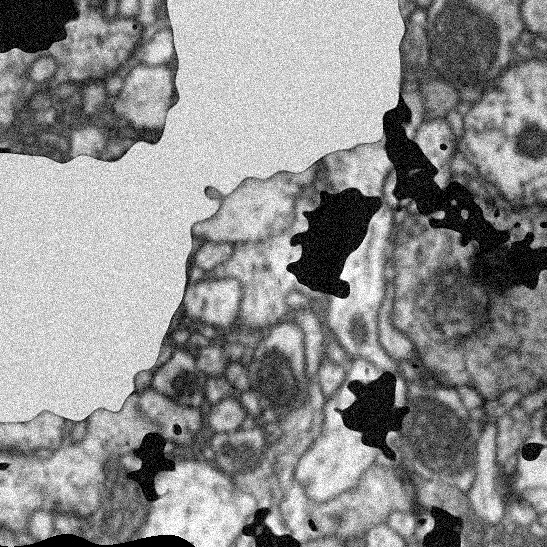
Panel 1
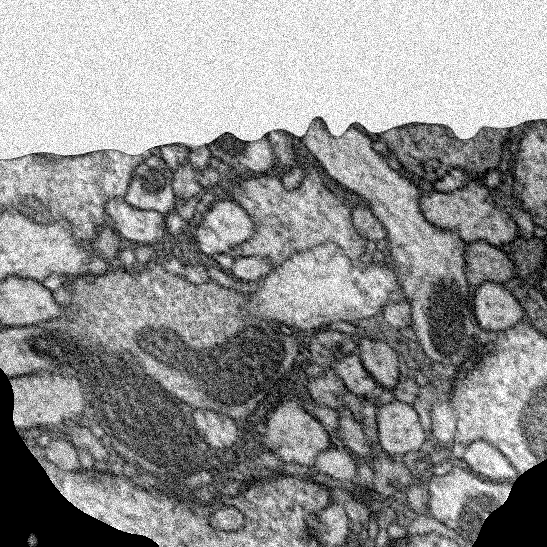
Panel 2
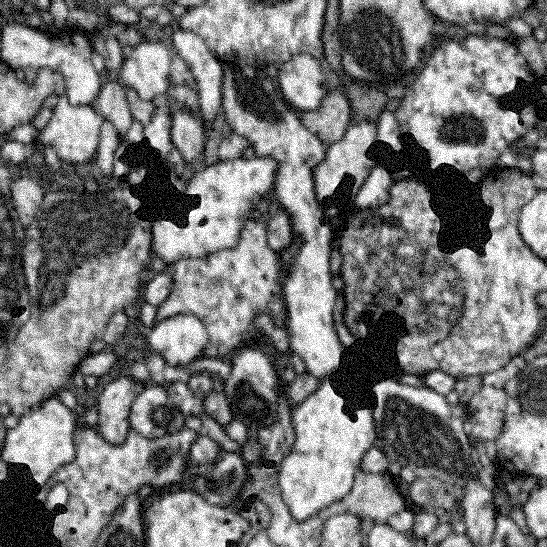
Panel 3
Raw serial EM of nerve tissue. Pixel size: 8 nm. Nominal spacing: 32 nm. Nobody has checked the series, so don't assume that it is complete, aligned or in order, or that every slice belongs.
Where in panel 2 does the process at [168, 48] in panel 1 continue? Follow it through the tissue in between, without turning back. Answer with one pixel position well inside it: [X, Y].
[338, 463]

